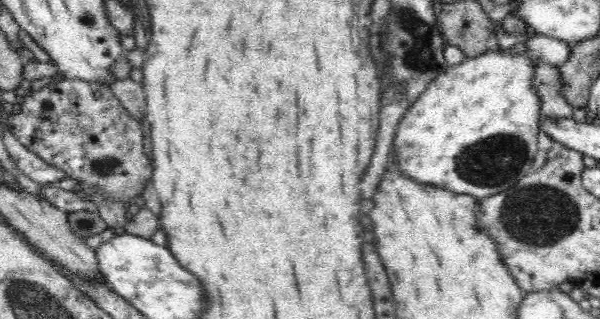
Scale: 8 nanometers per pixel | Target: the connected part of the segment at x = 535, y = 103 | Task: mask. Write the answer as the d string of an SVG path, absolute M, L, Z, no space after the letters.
M490 50L485 51L484 54L467 57L460 64L449 66L446 72L439 74L436 80L428 84L424 92L421 92L416 99L416 106L411 106L402 120L400 120L400 124L396 128L396 136L394 136L394 150L391 150L391 154L400 154L400 162L404 162L404 170L408 170L408 176L412 176L414 180L419 180L420 183L432 182L434 186L446 186L448 190L456 191L460 194L472 194L476 198L488 198L493 194L500 194L500 191L513 188L525 175L529 174L538 148L544 144L542 129L540 129L543 100L538 91L536 91L536 85L534 85L538 62L540 62L540 59L530 58L528 54L508 56L506 52Z

